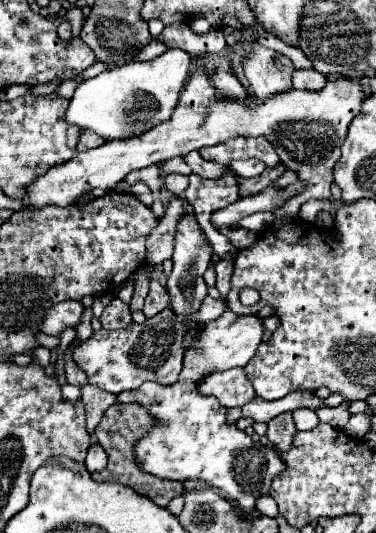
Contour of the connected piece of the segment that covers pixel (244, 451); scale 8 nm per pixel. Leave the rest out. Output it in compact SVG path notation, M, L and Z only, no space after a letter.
M178 380L172 386L146 382L136 390L123 391L117 402L136 402L154 418L152 430L134 444L134 458L140 470L168 480L200 478L218 488L230 502L244 512L256 508L256 500L270 490L270 482L284 464L276 450L254 442L248 434L226 422L226 408L212 396L198 392L192 380Z

